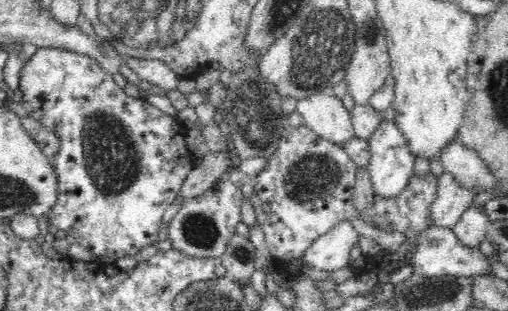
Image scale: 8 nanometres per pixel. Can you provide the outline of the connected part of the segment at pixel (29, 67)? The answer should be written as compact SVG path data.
M39 48L36 54L28 60L28 64L24 66L22 74L20 74L19 89L24 93L22 104L28 116L40 121L43 126L52 130L53 134L60 140L60 150L51 159L52 166L59 178L59 200L52 210L52 214L48 216L49 222L58 226L60 234L70 234L75 238L75 242L79 242L88 248L93 254L98 256L109 256L114 258L130 258L136 256L142 248L155 244L160 240L160 227L162 226L164 212L179 197L183 188L184 181L187 180L188 174L195 167L196 158L192 156L190 149L185 142L186 129L180 124L177 118L172 118L168 114L164 114L142 98L130 98L124 90L116 84L113 76L106 73L103 67L95 58L87 54L78 54L76 51L64 50L59 48Z

